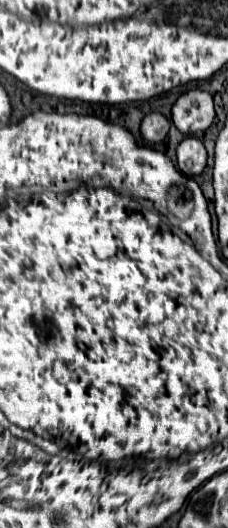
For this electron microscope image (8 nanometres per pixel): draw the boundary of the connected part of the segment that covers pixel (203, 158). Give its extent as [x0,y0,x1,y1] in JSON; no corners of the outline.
[177,137,207,177]

